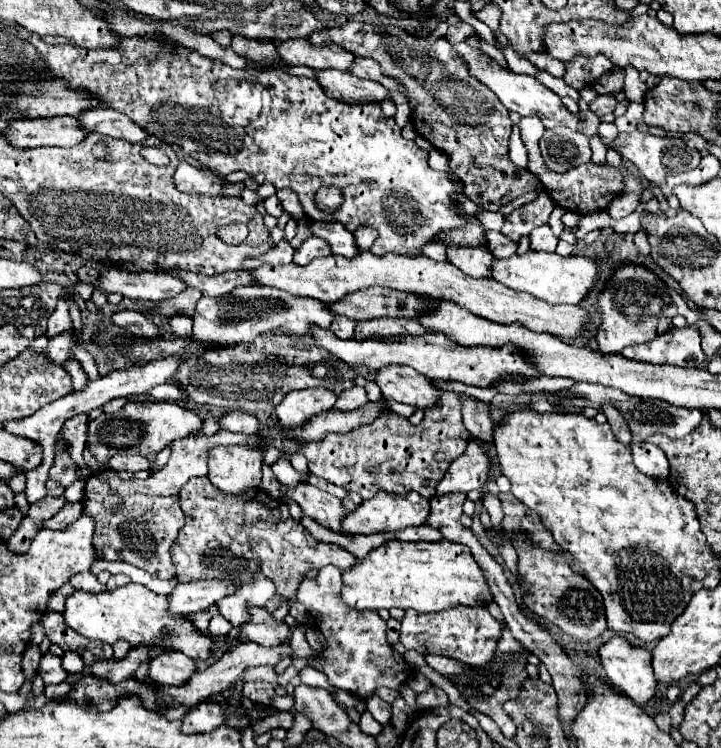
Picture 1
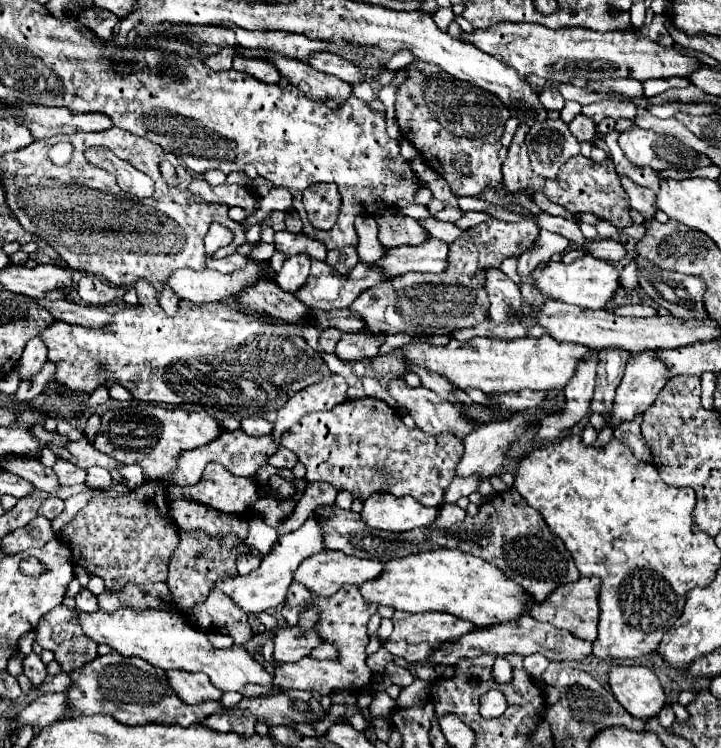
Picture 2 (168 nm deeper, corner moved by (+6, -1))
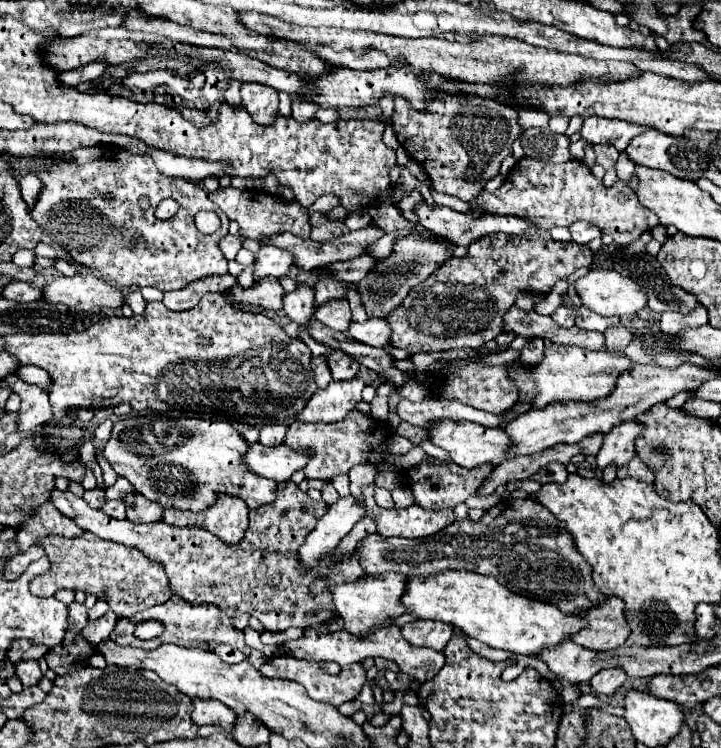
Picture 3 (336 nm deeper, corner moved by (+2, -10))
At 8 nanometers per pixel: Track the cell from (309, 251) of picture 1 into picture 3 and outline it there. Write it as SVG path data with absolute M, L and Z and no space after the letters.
M297 284L293 292L287 292L283 296L285 314L299 326L305 326L309 322L309 318L313 316L313 308L315 308L315 290L309 284Z

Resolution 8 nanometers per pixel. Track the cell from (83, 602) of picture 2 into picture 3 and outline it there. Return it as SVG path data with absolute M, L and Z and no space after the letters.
M107 612L105 616L101 616L99 620L93 620L89 622L85 628L83 628L83 636L97 648L97 646L109 639L111 630L113 630L113 624L117 622L119 616L115 616L115 612Z

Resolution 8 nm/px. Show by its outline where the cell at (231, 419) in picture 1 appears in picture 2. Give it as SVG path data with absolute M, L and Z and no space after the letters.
M247 417L243 421L243 431L247 435L255 435L255 437L261 437L261 435L271 435L273 433L273 423L263 419L263 417Z

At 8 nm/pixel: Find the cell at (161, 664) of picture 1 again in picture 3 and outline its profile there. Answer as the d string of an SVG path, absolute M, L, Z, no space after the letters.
M193 700L191 718L197 726L221 724L223 728L231 730L237 716L235 712L231 712L231 708L227 708L225 704L219 704L219 700Z

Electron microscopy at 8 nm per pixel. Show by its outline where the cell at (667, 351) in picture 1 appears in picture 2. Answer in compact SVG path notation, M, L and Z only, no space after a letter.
M643 351L643 355L631 355L625 375L621 379L621 385L617 387L617 395L613 399L613 407L607 415L601 413L591 413L589 423L591 427L599 433L605 427L615 429L617 425L625 423L625 421L633 421L637 415L645 413L647 407L651 407L651 403L657 399L659 391L663 389L663 385L667 383L667 375L663 375L663 363L659 363L659 359L655 359L655 355L651 355L651 351Z

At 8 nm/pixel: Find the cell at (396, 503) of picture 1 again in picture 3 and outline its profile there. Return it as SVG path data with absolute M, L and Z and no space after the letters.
M365 500L367 516L377 524L377 532L381 536L401 536L401 538L425 538L431 536L451 522L455 522L453 510L443 508L441 512L423 510L415 504L409 508L381 508L375 500Z

